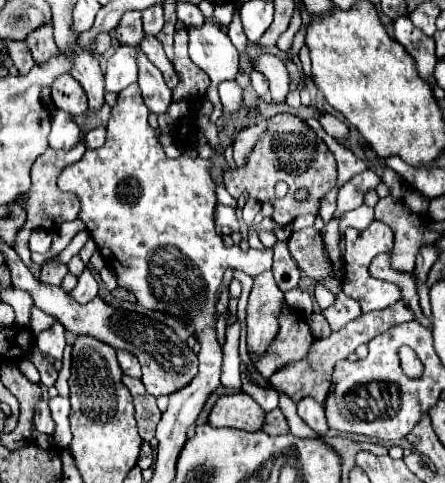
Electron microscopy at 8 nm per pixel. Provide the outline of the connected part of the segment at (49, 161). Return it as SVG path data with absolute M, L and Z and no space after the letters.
M80 140L78 146L74 146L72 150L52 150L48 148L42 156L38 156L38 160L34 162L32 166L32 188L30 188L30 196L28 196L28 202L26 202L26 212L28 212L28 222L26 226L18 232L16 236L16 252L18 256L22 258L22 262L30 268L32 266L32 260L30 260L30 250L28 250L28 238L30 238L30 230L32 228L44 228L48 232L56 232L66 220L76 220L78 218L78 212L80 212L80 200L78 196L74 196L72 192L62 192L58 186L56 186L56 180L60 176L60 172L78 162L78 158L86 152L84 148L84 140Z

